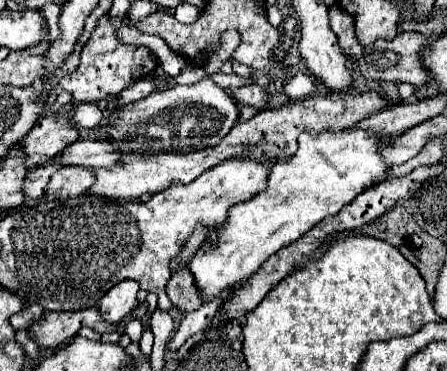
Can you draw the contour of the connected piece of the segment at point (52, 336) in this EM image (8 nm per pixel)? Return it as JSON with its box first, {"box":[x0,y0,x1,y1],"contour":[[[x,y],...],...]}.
{"box":[29,307,119,349],"contour":[[[97,307],[93,309],[81,309],[77,313],[53,313],[45,311],[43,319],[35,325],[29,327],[31,337],[47,349],[61,347],[65,345],[81,327],[89,327],[97,333],[107,333],[107,331],[117,331],[119,325],[109,325],[101,319],[101,313]]]}

